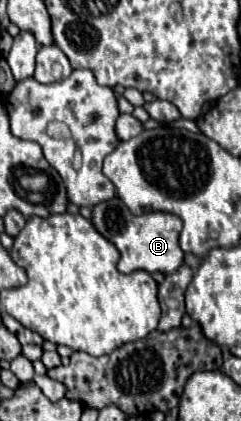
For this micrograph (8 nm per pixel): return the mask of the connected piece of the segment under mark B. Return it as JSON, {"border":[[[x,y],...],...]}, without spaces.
{"border":[[[113,197],[111,201],[103,201],[93,207],[93,225],[95,229],[107,237],[111,243],[117,245],[121,259],[117,269],[121,273],[133,273],[137,269],[149,273],[173,273],[183,263],[183,251],[179,247],[179,233],[181,233],[181,219],[171,213],[163,211],[149,211],[135,217],[123,201]]]}

